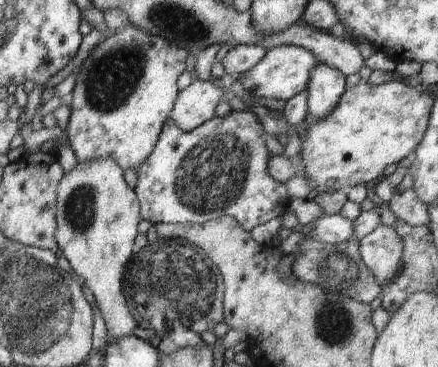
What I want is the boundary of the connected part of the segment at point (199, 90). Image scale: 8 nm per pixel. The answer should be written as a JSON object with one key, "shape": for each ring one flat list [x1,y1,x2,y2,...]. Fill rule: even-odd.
{"shape":[[195,80,177,94,168,119,184,132,193,131,215,117,215,107,226,95,213,80]]}

